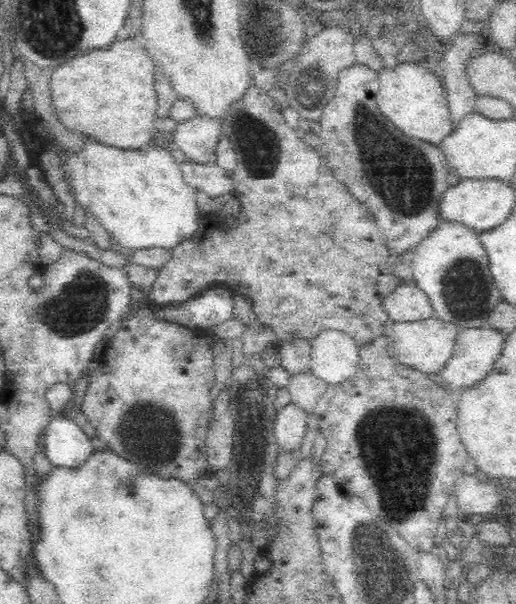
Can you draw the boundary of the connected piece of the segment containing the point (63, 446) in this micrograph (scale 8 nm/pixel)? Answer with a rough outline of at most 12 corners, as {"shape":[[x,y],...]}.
{"shape":[[52,417],[45,459],[53,468],[80,468],[94,453],[73,420]]}

